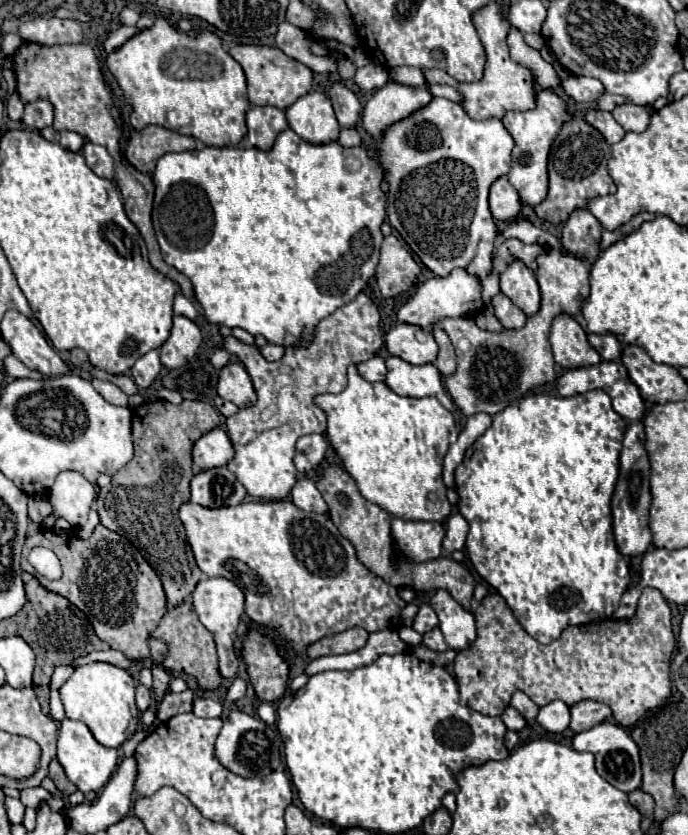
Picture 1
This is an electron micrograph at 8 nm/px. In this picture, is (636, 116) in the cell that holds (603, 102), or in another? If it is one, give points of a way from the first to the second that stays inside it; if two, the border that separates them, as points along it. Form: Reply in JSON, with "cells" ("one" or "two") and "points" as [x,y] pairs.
{"cells":"two","points":[[611,112],[618,105],[630,103]]}

